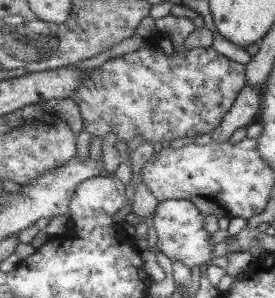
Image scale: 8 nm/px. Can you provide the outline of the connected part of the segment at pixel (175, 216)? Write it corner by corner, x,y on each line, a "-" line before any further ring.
168,199
161,201
156,207
152,225
158,235
157,249
169,256
172,261
177,259
186,265
189,269
194,269
196,265
206,264
213,256
215,245
210,245
210,233
204,231
202,223
204,218
200,215
201,211
196,209
195,204
186,199

